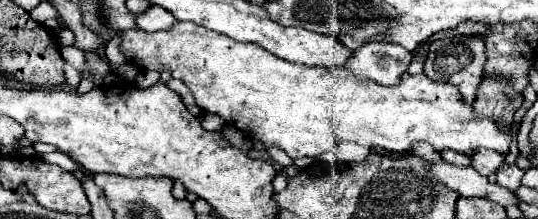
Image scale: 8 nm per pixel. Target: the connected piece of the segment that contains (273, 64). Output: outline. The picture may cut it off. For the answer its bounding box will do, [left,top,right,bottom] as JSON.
[120,23,514,159]

